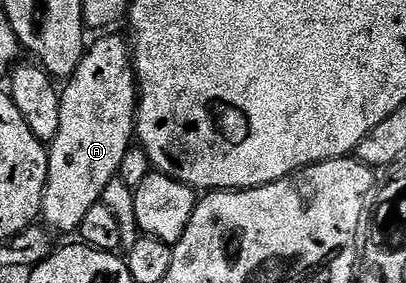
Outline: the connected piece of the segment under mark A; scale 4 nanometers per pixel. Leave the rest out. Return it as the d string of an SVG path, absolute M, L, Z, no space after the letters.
M102 34L98 41L91 43L82 55L80 66L65 81L66 89L60 95L60 130L54 140L49 141L48 178L42 199L42 215L47 229L58 232L77 233L84 222L84 214L92 210L102 199L104 186L112 182L120 170L120 161L132 146L136 136L138 119L138 82L134 75L132 48L118 36Z

